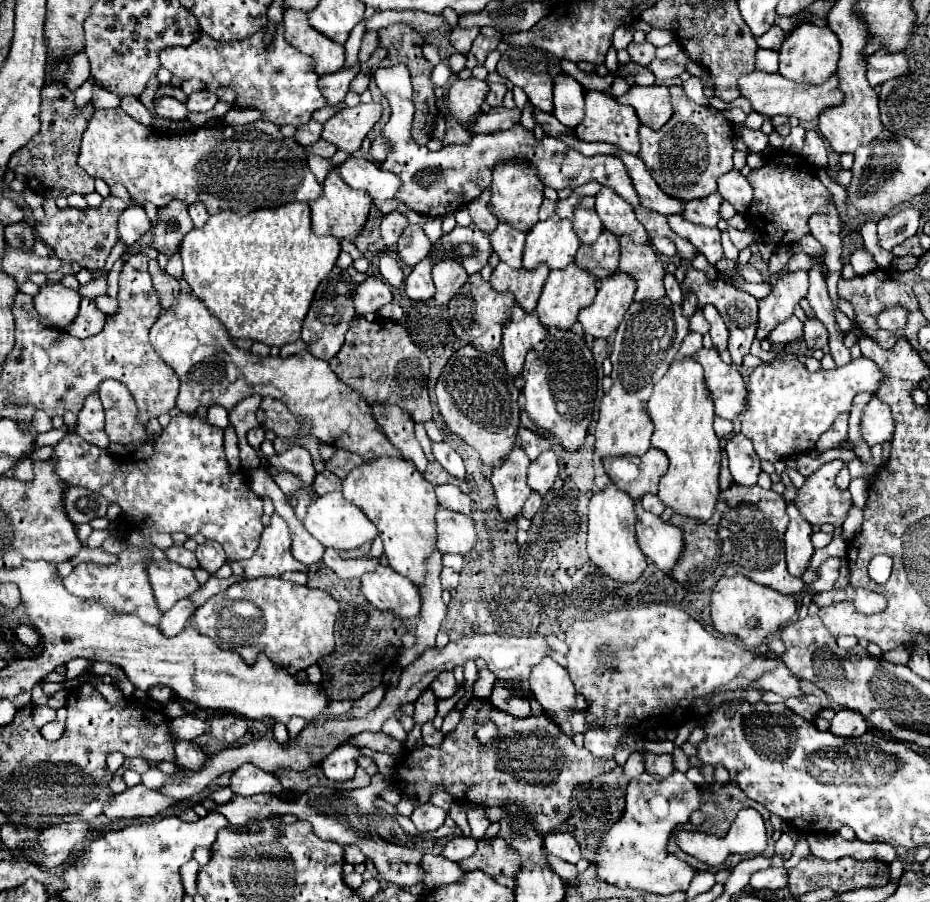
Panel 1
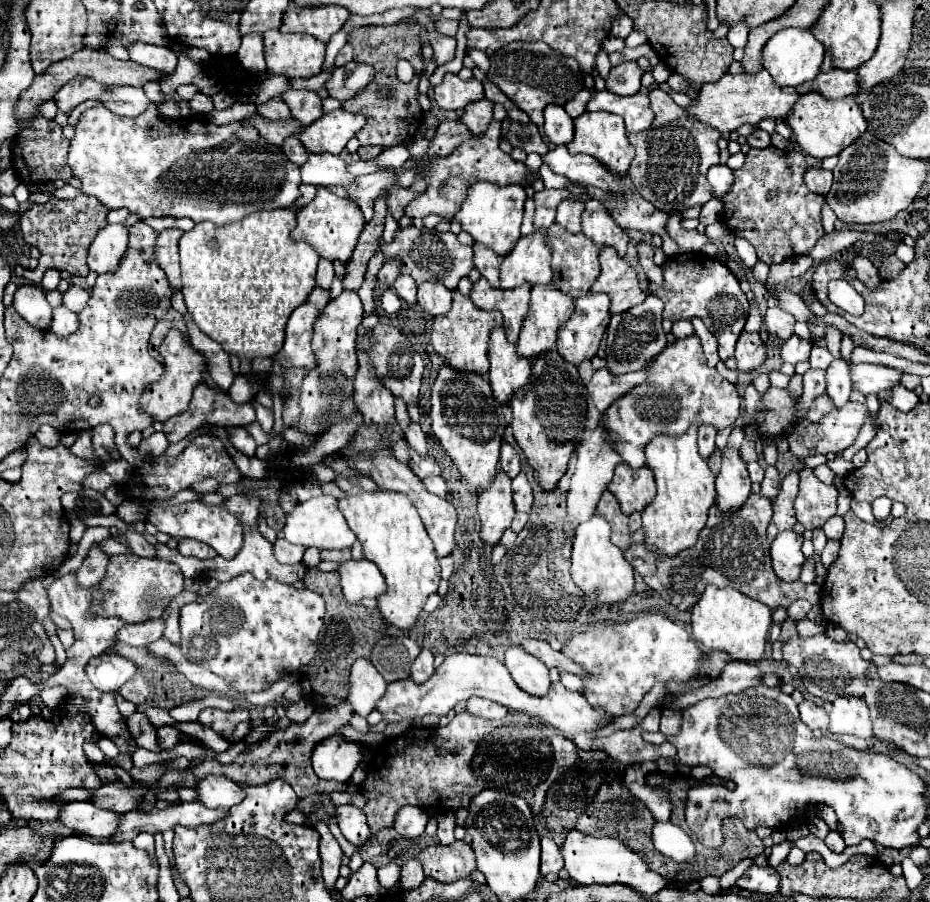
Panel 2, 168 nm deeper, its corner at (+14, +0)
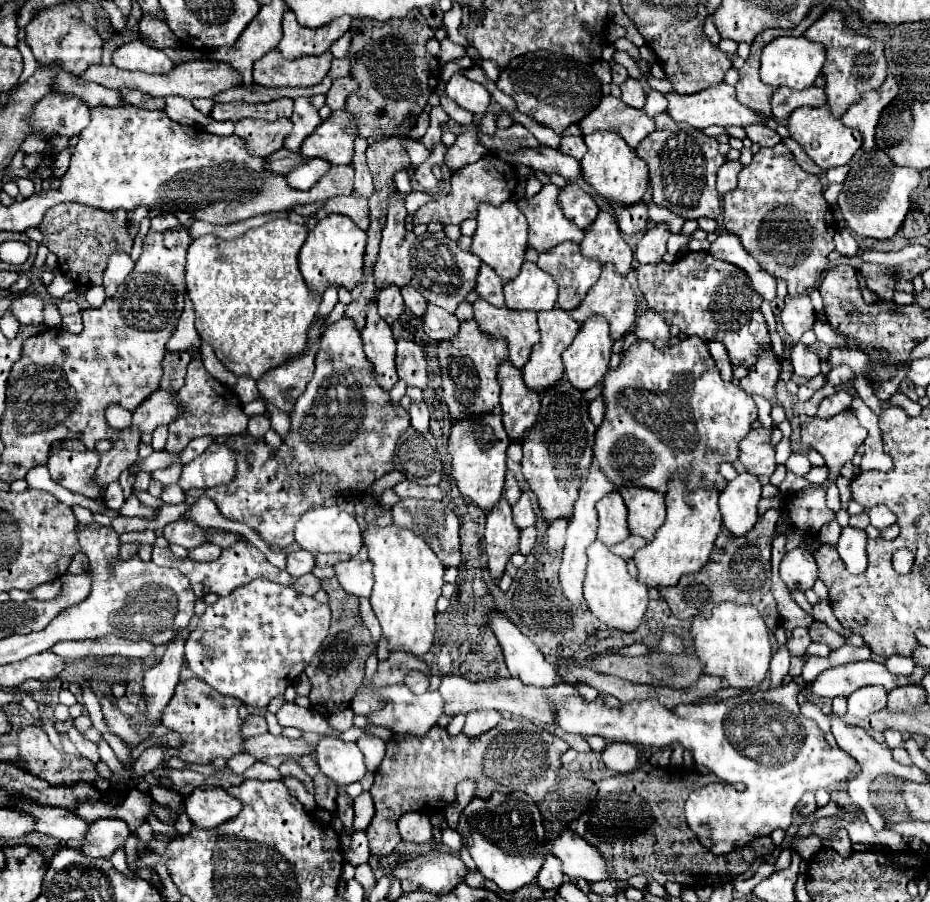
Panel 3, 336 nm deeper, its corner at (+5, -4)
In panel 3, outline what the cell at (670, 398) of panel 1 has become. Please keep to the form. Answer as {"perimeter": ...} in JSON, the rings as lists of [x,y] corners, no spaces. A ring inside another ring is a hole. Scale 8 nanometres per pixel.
{"perimeter":[[[675,477],[669,483],[669,491],[665,495],[667,503],[667,519],[655,533],[655,539],[637,551],[635,565],[637,565],[637,581],[645,587],[669,587],[677,585],[683,575],[697,573],[703,569],[703,565],[709,561],[713,543],[721,531],[721,513],[717,505],[719,493],[715,489],[697,489],[693,493],[687,493],[685,483]],[[685,499],[693,501],[693,507],[685,503]]]}

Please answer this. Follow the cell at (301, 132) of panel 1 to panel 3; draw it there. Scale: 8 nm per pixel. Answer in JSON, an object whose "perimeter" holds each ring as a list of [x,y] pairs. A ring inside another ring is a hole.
{"perimeter":[[[241,119],[235,123],[235,135],[245,141],[249,155],[257,157],[267,157],[279,151],[291,129],[293,123],[289,119],[277,119],[273,123],[259,119]]]}

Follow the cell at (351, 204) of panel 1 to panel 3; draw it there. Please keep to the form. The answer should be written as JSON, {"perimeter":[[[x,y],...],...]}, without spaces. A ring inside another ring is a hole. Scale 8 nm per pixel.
{"perimeter":[[[331,215],[331,217],[325,217],[321,219],[315,229],[309,231],[307,235],[307,241],[299,253],[299,269],[301,269],[301,275],[303,279],[307,281],[307,285],[311,287],[311,291],[323,295],[327,287],[335,285],[335,287],[345,287],[345,289],[353,289],[357,283],[361,283],[363,279],[363,253],[365,253],[365,241],[367,241],[367,235],[363,229],[355,227],[355,223],[351,223],[351,219],[347,219],[345,215]]]}

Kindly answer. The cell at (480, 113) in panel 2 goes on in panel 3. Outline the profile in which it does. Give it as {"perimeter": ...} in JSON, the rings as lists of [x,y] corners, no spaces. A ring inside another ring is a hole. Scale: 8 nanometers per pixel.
{"perimeter":[[[471,127],[469,131],[465,131],[463,135],[457,137],[455,145],[451,145],[445,153],[445,167],[451,169],[453,173],[457,173],[459,169],[463,169],[469,163],[475,163],[477,159],[483,159],[485,155],[489,155],[489,149],[485,149],[483,145],[477,143],[477,129]]]}

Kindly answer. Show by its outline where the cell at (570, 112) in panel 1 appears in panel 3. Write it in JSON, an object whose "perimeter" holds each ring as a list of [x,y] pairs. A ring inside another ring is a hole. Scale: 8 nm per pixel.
{"perimeter":[[[565,137],[563,143],[561,143],[561,149],[559,149],[559,151],[565,153],[565,155],[575,157],[577,161],[581,161],[583,155],[587,153],[587,145],[585,145],[583,137]]]}

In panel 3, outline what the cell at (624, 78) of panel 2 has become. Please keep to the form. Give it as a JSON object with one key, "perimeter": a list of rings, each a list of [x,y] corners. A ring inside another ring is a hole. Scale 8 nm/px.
{"perimeter":[[[627,79],[627,81],[621,85],[621,91],[623,91],[621,99],[623,99],[627,105],[631,105],[631,107],[635,107],[635,109],[641,109],[641,107],[643,107],[643,103],[645,103],[645,91],[643,91],[643,87],[641,87],[641,83],[639,83],[637,79]]]}

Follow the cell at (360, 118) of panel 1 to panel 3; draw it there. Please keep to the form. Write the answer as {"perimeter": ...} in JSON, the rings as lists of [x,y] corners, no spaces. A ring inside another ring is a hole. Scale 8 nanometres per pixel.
{"perimeter":[[[333,111],[301,145],[303,157],[319,157],[331,165],[351,165],[355,119],[347,111]]]}

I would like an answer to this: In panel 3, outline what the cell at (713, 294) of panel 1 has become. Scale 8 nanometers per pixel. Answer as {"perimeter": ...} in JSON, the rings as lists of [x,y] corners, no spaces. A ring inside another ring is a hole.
{"perimeter":[[[689,251],[683,257],[679,257],[679,261],[675,261],[675,263],[661,261],[657,265],[639,265],[637,283],[647,301],[647,307],[651,311],[657,311],[659,315],[663,315],[667,325],[677,325],[681,329],[681,333],[697,335],[703,341],[723,343],[733,365],[751,367],[751,363],[755,363],[759,359],[761,351],[771,347],[767,323],[761,313],[763,297],[759,297],[759,293],[751,287],[749,277],[743,269],[739,269],[727,261],[715,259],[707,251]]]}

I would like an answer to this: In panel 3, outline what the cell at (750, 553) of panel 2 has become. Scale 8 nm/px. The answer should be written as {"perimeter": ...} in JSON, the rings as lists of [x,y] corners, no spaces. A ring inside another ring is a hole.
{"perimeter":[[[769,509],[763,519],[743,537],[735,539],[725,527],[721,529],[715,549],[711,553],[711,561],[703,567],[703,571],[695,575],[687,575],[675,587],[661,587],[659,593],[669,603],[671,613],[677,619],[691,619],[691,617],[709,617],[711,611],[723,603],[745,603],[759,609],[761,617],[765,619],[767,627],[775,631],[779,627],[779,611],[775,599],[771,595],[771,537],[775,533],[775,523],[779,519],[777,509]]]}

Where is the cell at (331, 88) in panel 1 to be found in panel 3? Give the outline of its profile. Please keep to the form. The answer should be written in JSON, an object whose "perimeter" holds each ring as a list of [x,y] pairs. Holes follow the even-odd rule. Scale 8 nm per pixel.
{"perimeter":[[[299,97],[295,99],[295,109],[293,109],[293,115],[291,115],[291,121],[293,121],[293,131],[287,135],[283,147],[297,153],[303,139],[317,127],[321,125],[321,117],[319,113],[313,109],[313,105],[309,103],[307,97]]]}

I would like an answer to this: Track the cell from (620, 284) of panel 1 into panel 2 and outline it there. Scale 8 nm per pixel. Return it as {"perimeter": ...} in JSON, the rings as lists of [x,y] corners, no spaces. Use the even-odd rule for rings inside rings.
{"perimeter":[[[588,293],[584,297],[578,297],[574,315],[558,329],[558,353],[574,365],[580,365],[580,361],[584,359],[592,359],[598,351],[608,321],[610,321],[610,297],[606,297],[604,293]]]}

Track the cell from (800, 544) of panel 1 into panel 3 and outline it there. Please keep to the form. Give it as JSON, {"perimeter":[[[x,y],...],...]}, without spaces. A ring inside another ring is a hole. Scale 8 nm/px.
{"perimeter":[[[793,549],[781,561],[781,579],[791,591],[807,591],[817,581],[817,563],[807,549]]]}

